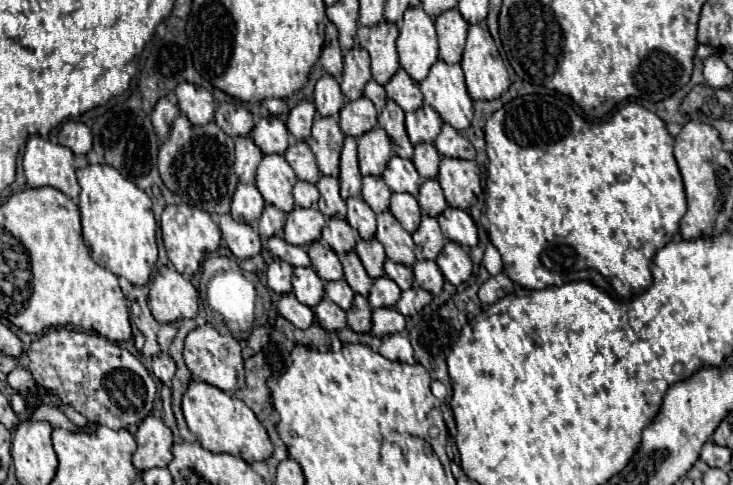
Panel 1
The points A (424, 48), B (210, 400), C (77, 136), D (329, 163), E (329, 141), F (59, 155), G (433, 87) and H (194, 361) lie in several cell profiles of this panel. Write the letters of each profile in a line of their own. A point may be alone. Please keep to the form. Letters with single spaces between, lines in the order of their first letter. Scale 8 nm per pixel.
A
B
C
D E
F
G
H

